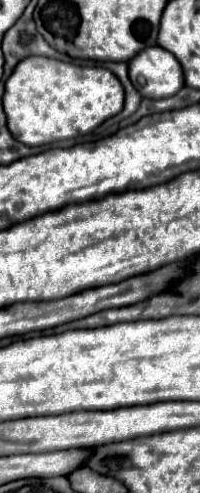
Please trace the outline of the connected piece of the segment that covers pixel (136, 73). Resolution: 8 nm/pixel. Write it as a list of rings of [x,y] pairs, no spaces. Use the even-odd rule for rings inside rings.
[[[152,47],[130,61],[130,81],[142,97],[164,99],[184,87],[184,71],[172,53]]]

